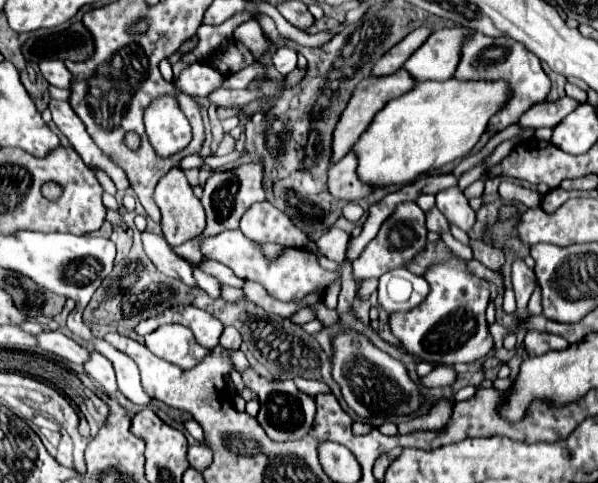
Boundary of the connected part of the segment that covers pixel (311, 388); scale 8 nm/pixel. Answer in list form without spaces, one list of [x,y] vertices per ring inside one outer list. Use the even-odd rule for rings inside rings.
[[[297,378],[295,384],[297,384],[297,388],[301,392],[307,392],[307,396],[317,396],[321,392],[331,392],[331,388],[325,382],[319,382],[319,380],[303,380],[303,378]]]

